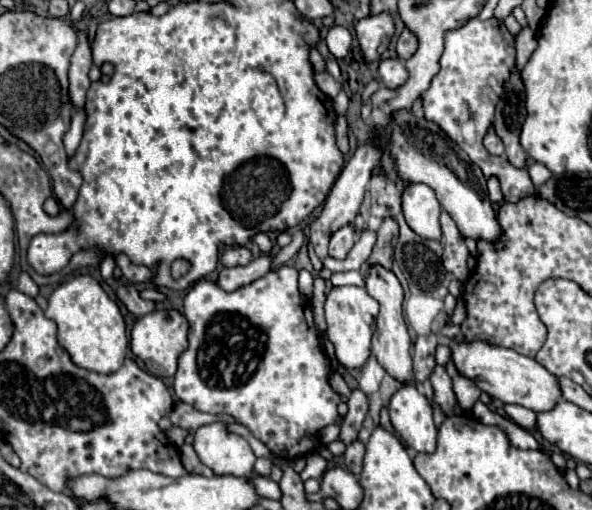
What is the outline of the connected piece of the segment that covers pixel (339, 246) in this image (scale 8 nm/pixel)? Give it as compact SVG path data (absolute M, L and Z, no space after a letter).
M350 224L344 226L344 228L340 228L338 232L332 234L330 256L332 258L338 258L338 260L344 260L348 256L348 252L352 250L354 240L356 240L356 232L354 232L354 228Z

